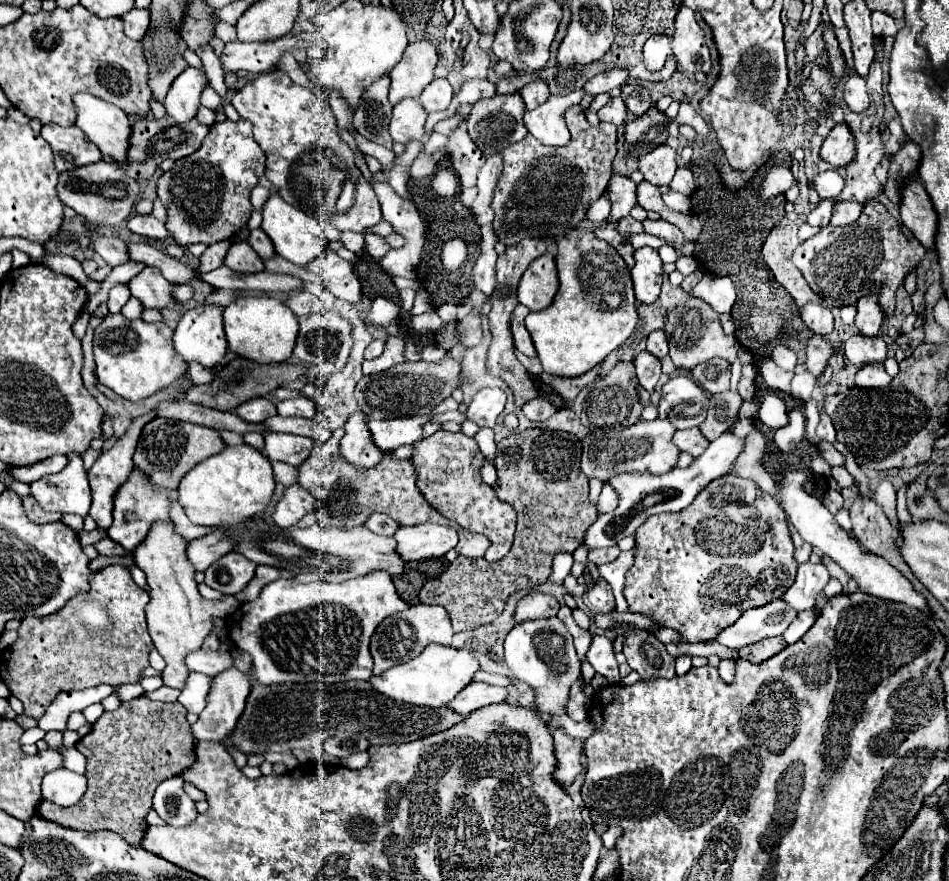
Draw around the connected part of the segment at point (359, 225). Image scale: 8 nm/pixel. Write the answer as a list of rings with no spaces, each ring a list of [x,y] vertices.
[[[363,175],[351,177],[355,183],[355,203],[345,215],[331,215],[331,225],[337,227],[339,231],[355,231],[363,233],[371,227],[375,227],[383,215],[381,215],[381,205],[377,201],[375,191],[371,185],[365,181]]]

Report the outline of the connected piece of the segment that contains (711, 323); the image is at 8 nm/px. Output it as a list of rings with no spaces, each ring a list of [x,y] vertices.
[[[691,297],[687,303],[675,307],[667,315],[665,333],[667,333],[667,341],[669,341],[669,357],[679,369],[693,369],[695,365],[705,363],[713,357],[721,357],[721,359],[727,359],[729,363],[733,363],[737,357],[737,351],[741,347],[733,335],[723,333],[717,311],[713,311],[705,301],[701,301],[697,297]]]

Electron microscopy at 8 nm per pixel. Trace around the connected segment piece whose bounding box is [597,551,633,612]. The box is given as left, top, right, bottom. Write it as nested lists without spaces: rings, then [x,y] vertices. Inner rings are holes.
[[[623,551],[617,557],[617,561],[611,561],[611,563],[597,567],[599,575],[613,587],[618,612],[629,612],[629,607],[627,607],[625,597],[623,597],[623,585],[625,585],[625,573],[631,565],[633,565],[633,551]]]

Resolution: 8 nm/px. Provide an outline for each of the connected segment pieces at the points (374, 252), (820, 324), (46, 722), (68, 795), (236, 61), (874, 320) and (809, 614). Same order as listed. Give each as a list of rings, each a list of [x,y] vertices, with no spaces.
[[[367,233],[367,235],[365,235],[365,249],[367,249],[367,253],[369,253],[375,261],[381,261],[383,255],[385,255],[391,247],[389,247],[389,243],[385,241],[383,235]]]
[[[807,303],[801,309],[801,319],[805,321],[805,325],[815,333],[815,335],[823,335],[829,337],[833,331],[833,315],[829,309],[815,305],[815,303]]]
[[[99,685],[93,689],[81,689],[81,691],[63,691],[55,697],[55,701],[49,705],[45,715],[39,719],[39,727],[43,731],[65,731],[67,727],[67,717],[73,711],[83,711],[91,703],[99,703],[103,697],[111,695],[113,687],[111,685]]]
[[[55,769],[51,773],[47,773],[47,777],[43,779],[43,799],[53,801],[61,807],[71,807],[75,805],[83,793],[87,789],[87,777],[85,775],[77,775],[69,769]]]
[[[293,33],[275,41],[263,41],[263,43],[231,41],[225,45],[223,53],[219,55],[219,61],[225,73],[237,73],[241,69],[251,71],[251,73],[267,73],[273,69],[279,57],[287,49],[295,47],[297,43],[299,39],[295,39]]]
[[[871,293],[867,297],[861,297],[857,301],[857,315],[855,315],[855,327],[863,335],[877,335],[883,323],[883,313],[877,307],[877,293]]]
[[[811,609],[811,611],[801,611],[801,613],[793,619],[793,623],[787,627],[787,631],[783,633],[785,641],[787,641],[787,643],[799,641],[799,639],[811,629],[811,625],[815,623],[815,619],[817,619],[817,613],[815,613],[813,609]]]

